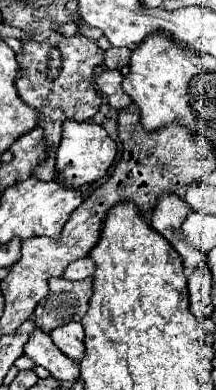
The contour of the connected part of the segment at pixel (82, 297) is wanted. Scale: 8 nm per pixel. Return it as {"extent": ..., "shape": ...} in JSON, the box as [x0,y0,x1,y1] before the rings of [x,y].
{"extent":[33,277,91,333],"shape":[[[63,277],[49,279],[49,293],[39,301],[33,317],[39,327],[49,333],[69,321],[81,321],[91,299],[91,277],[83,281],[67,281]]]}

